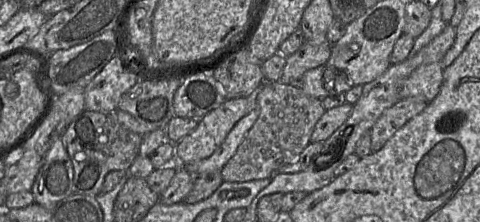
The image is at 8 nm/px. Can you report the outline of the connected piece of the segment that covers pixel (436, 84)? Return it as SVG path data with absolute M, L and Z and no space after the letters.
M429 63L414 70L400 89L400 99L421 98L432 101L438 94L443 82L442 63Z

